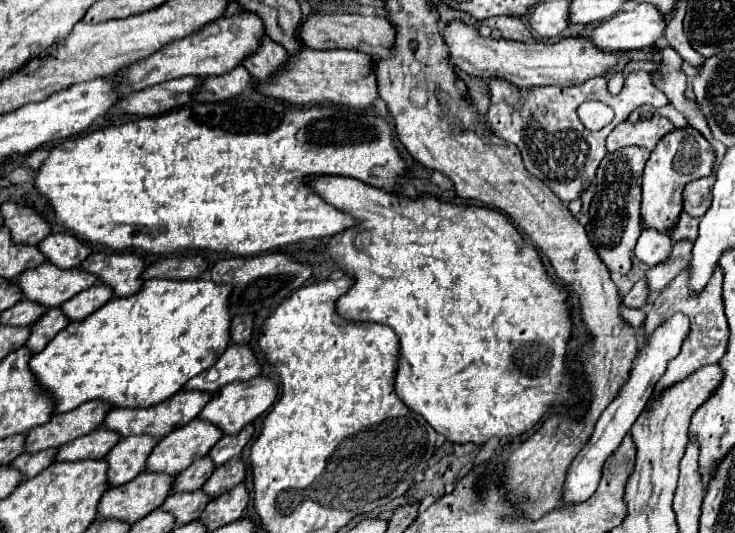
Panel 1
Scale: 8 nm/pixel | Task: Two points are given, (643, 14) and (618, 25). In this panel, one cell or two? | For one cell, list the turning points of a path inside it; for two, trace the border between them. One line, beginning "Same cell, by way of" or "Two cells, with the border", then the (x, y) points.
Same cell, by way of (626, 27)

